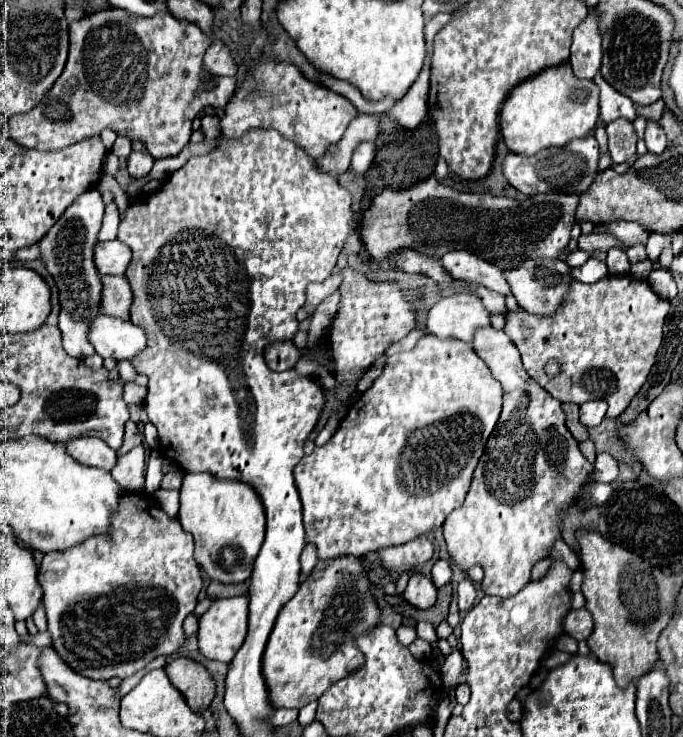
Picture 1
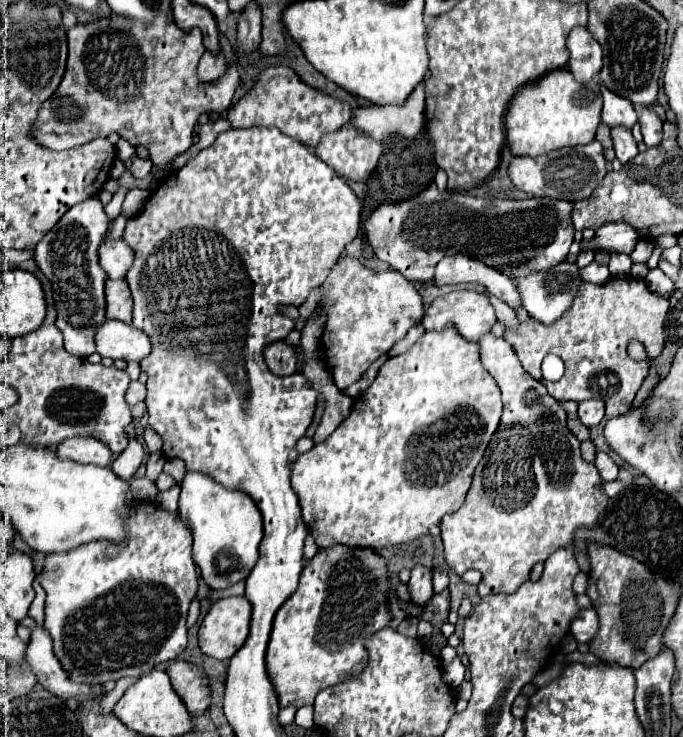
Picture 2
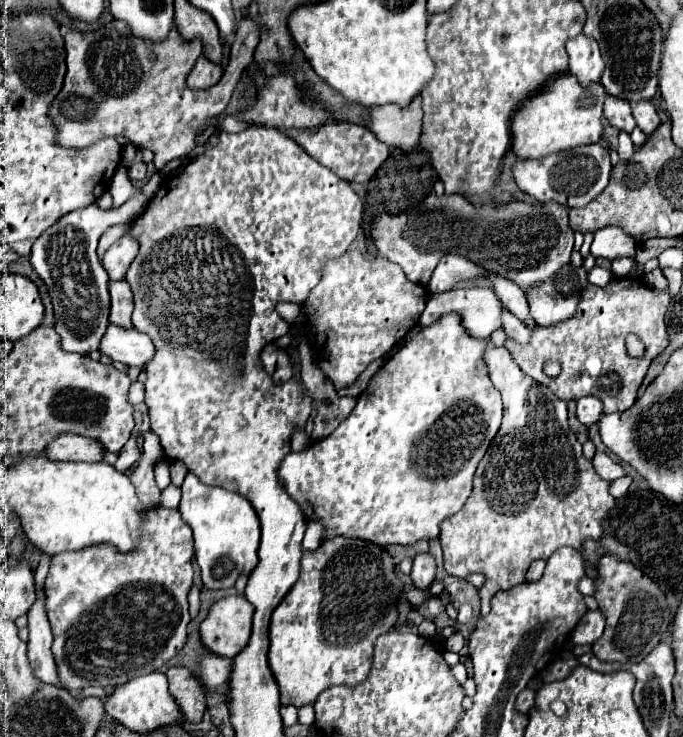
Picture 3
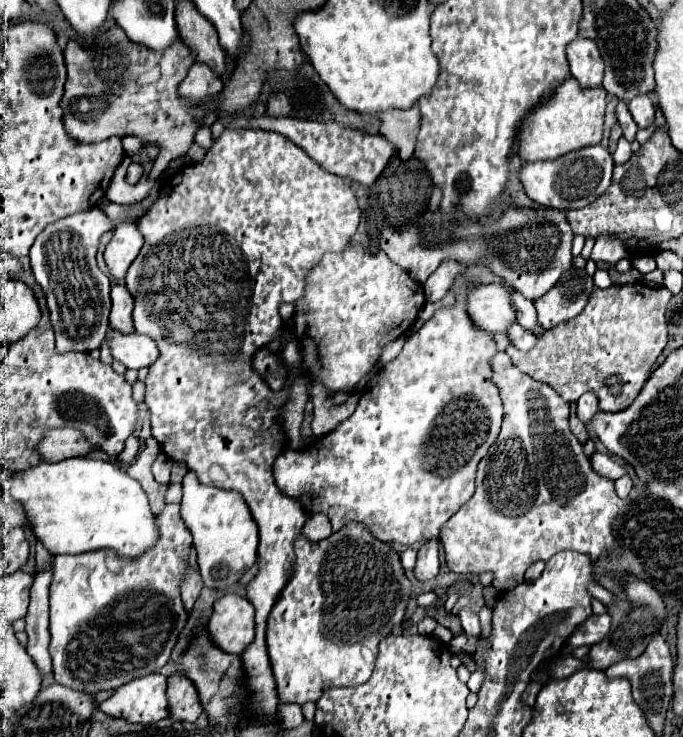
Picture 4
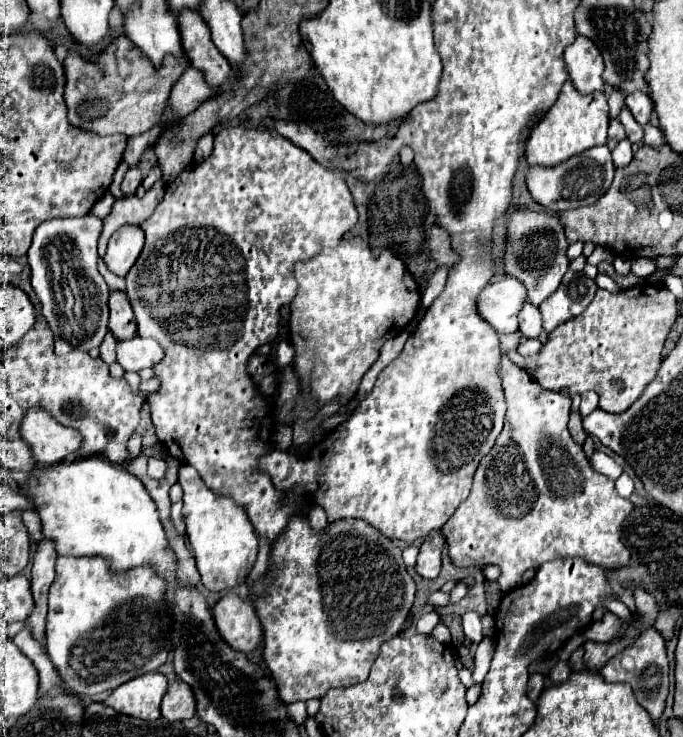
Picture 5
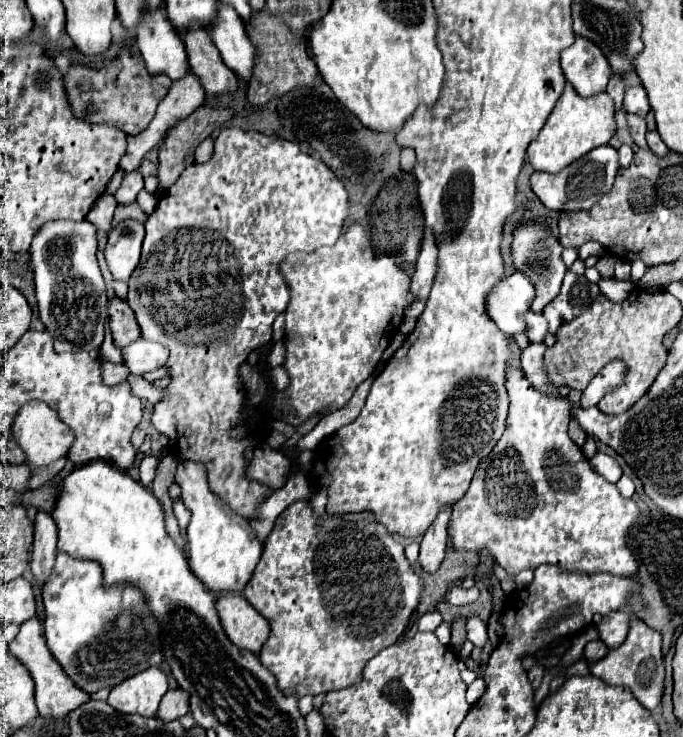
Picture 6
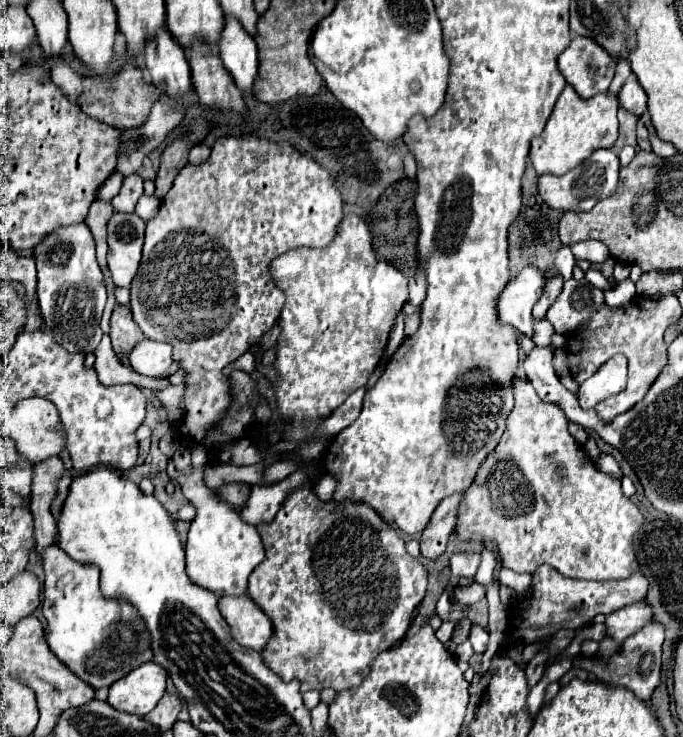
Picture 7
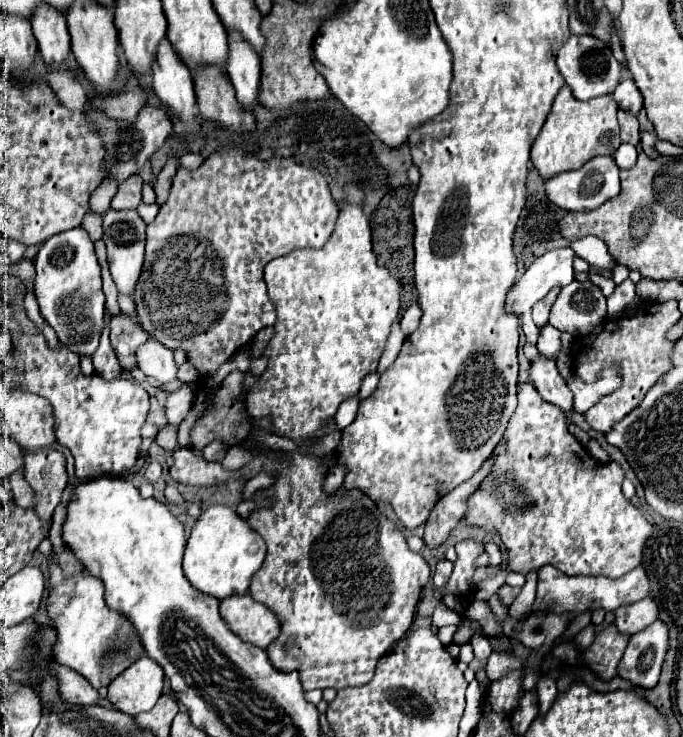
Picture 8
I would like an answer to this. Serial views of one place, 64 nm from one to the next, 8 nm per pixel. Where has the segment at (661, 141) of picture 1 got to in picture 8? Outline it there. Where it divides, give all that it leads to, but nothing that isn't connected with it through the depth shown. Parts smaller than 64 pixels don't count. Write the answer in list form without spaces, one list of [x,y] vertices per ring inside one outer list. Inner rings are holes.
[[[624,78],[616,90],[612,92],[612,98],[618,102],[618,106],[630,114],[638,114],[642,108],[642,94],[636,88],[632,78]]]

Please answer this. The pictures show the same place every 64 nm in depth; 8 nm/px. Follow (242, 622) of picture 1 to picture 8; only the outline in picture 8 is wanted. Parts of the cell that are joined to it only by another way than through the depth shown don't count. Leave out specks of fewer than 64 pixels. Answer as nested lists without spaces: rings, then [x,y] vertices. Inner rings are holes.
[[[250,594],[224,598],[220,602],[220,616],[238,638],[258,648],[266,648],[280,634],[280,620],[276,614]]]

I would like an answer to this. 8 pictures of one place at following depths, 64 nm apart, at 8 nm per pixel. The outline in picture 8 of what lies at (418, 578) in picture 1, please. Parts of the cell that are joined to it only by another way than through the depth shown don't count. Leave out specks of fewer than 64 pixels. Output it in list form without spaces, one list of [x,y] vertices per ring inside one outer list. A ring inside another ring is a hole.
[[[490,456],[470,480],[462,482],[450,494],[446,494],[444,498],[440,498],[436,502],[436,506],[430,512],[430,518],[426,520],[426,528],[424,528],[424,542],[430,548],[440,546],[446,540],[446,536],[450,534],[450,530],[464,516],[466,506],[468,506],[468,498],[478,490],[480,482],[486,478],[488,470],[492,468],[492,458],[494,456]]]

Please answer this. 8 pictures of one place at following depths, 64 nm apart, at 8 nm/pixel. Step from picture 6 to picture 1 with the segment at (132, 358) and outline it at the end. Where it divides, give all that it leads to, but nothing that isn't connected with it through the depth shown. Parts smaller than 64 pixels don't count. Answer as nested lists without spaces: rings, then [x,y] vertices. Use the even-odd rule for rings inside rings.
[[[100,314],[90,326],[90,342],[96,354],[114,360],[132,360],[146,348],[146,334],[132,322]]]

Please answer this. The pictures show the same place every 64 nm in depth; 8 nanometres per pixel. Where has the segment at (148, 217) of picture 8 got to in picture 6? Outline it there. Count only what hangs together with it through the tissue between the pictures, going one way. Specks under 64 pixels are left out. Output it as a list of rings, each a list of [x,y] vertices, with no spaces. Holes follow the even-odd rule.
[[[144,189],[139,192],[136,201],[148,216],[154,212],[158,204],[158,199]]]

